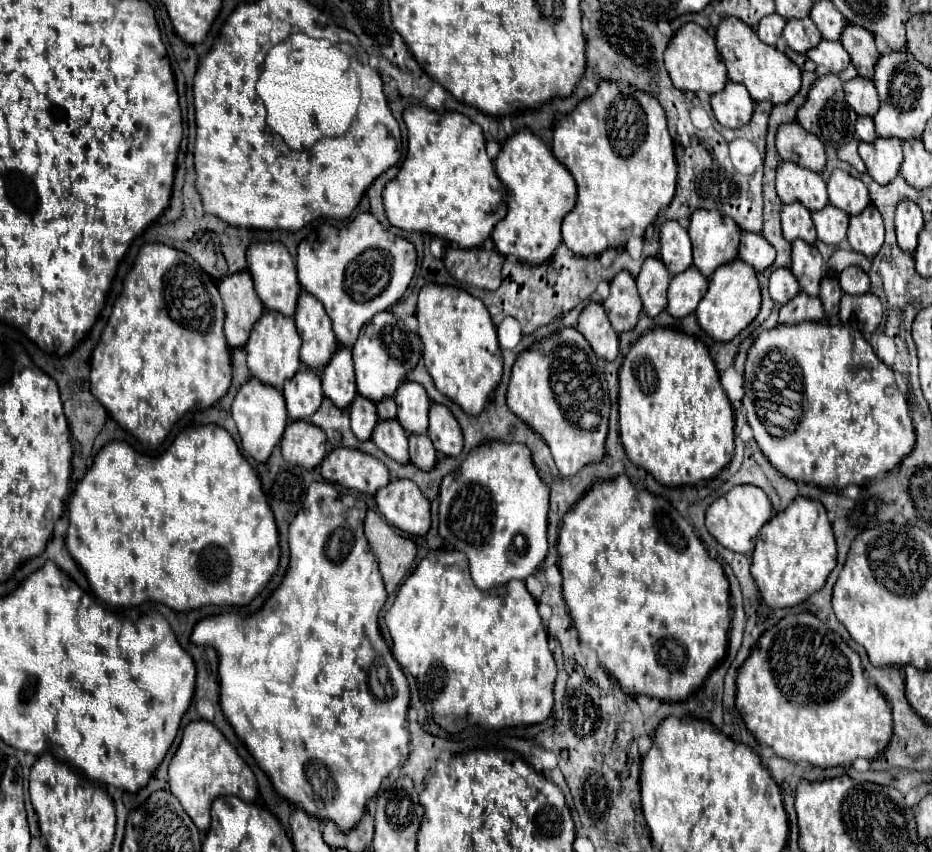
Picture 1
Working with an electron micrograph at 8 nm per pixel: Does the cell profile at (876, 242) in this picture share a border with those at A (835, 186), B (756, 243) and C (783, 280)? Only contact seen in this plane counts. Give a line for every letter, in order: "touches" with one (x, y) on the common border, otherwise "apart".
A: touches (861, 211)
B: apart
C: apart

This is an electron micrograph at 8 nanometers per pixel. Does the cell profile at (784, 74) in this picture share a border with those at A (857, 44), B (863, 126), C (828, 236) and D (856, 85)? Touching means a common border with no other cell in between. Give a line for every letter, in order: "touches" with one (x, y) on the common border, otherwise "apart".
A: apart
B: apart
C: apart
D: apart

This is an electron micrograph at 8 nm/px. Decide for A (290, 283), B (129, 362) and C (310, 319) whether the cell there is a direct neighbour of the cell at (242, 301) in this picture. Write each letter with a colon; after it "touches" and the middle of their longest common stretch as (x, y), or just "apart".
A: touches (255, 289)
B: touches (225, 315)
C: apart

